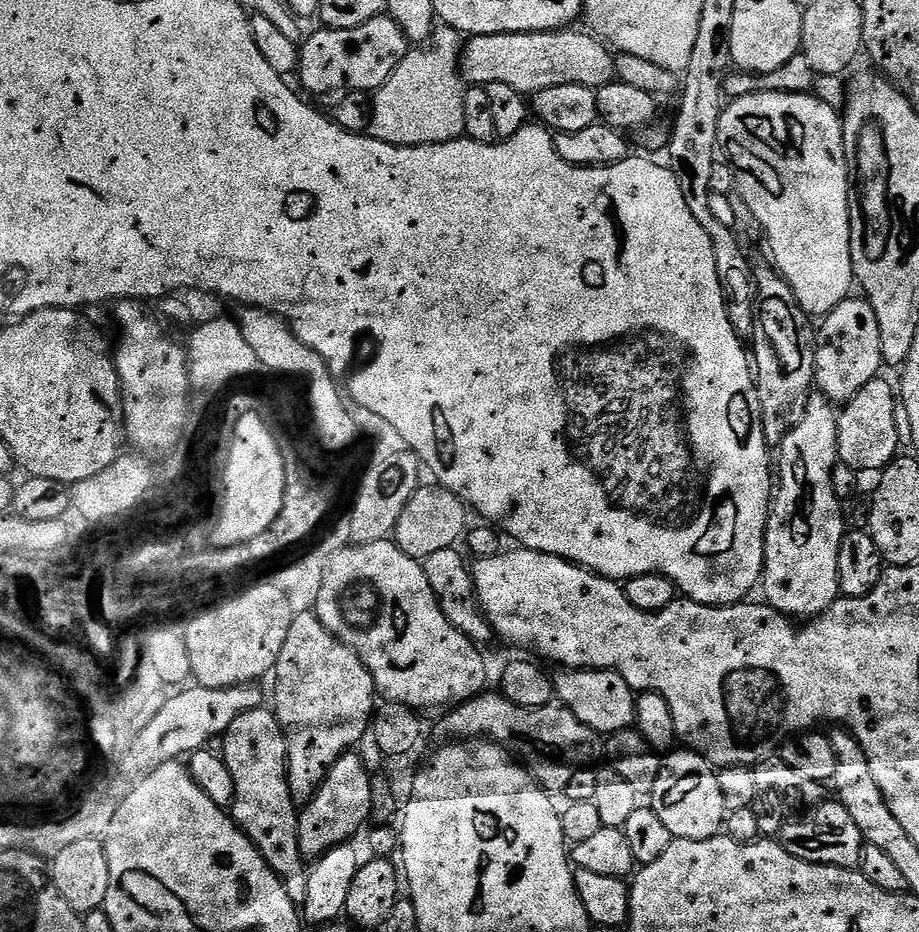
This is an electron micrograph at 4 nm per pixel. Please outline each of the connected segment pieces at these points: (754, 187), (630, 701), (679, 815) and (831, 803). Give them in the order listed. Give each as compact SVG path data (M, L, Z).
M751 92L748 96L737 96L721 111L718 126L719 147L726 155L727 163L736 170L736 192L744 199L752 216L764 227L768 235L768 248L772 251L771 263L784 281L794 290L794 298L798 298L798 306L813 318L823 318L833 312L843 300L849 299L851 288L854 288L852 274L852 255L850 254L850 210L848 209L848 159L844 149L844 122L839 111L836 112L824 100L813 94L802 92Z
M582 668L557 673L554 676L555 699L568 708L578 722L586 722L590 730L607 738L616 732L629 731L635 725L637 693L616 672L607 668Z
M680 746L661 759L658 782L650 793L650 806L677 840L714 840L726 824L726 809L718 772L705 756Z
M829 798L823 804L811 809L809 816L801 820L789 819L779 834L778 844L787 855L798 858L801 864L821 864L822 866L838 866L842 870L856 870L860 867L864 835L854 823L850 810L842 806L839 800Z

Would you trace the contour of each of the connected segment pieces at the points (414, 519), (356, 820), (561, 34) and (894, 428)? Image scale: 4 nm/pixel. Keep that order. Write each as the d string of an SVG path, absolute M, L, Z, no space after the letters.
M439 486L431 487L417 488L416 493L410 498L410 502L406 502L394 533L394 543L410 558L421 562L430 558L430 554L434 554L438 550L456 548L459 540L461 543L465 539L470 527L469 509L464 501L459 500L450 490Z
M346 752L344 755L338 758L338 762L334 762L334 766L328 771L328 777L321 782L320 788L313 794L312 799L307 804L303 805L302 811L300 812L300 825L298 826L298 842L300 843L300 849L305 858L315 858L317 856L324 855L325 852L330 851L331 848L337 848L339 844L347 844L353 838L352 835L363 826L364 823L369 823L372 807L370 806L370 794L372 793L372 776L368 771L368 767L362 762L362 758L355 752Z
M572 31L507 32L497 36L471 37L462 48L460 71L469 85L487 86L503 82L525 94L550 90L550 86L581 84L597 89L611 84L617 74L616 56L609 45L587 31Z
M884 378L866 382L853 400L843 405L836 425L838 426L839 463L850 466L857 474L879 473L897 459L896 447L900 444L900 428L896 425L898 416L898 396Z

